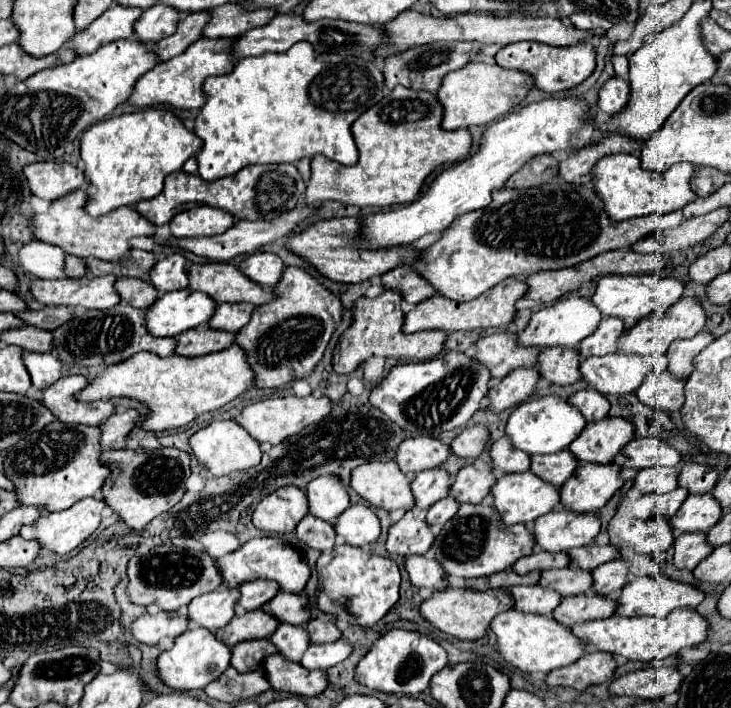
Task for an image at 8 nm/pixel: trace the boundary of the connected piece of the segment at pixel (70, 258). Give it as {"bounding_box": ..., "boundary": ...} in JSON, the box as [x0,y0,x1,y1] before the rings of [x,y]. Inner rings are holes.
{"bounding_box":[65,255,87,277],"boundary":[[[65,255],[65,277],[83,277],[87,275],[87,267],[85,267],[85,261],[75,257],[75,255]]]}

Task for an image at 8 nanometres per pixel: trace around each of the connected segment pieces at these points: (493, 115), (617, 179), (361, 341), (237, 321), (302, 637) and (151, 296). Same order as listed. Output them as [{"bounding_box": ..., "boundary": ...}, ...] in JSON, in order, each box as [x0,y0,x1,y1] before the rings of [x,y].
[{"bounding_box":[437,63,533,131],"boundary":[[[469,63],[467,67],[451,71],[447,77],[443,77],[443,83],[437,91],[437,99],[443,107],[443,129],[451,131],[471,125],[487,125],[517,107],[531,87],[533,79],[527,73],[503,69],[499,65]]]},{"bounding_box":[593,153,697,221],"boundary":[[[617,153],[617,155],[607,155],[599,159],[599,163],[595,163],[593,191],[603,201],[605,213],[609,215],[611,221],[625,221],[651,213],[663,215],[663,213],[683,209],[687,203],[691,203],[691,199],[697,199],[697,195],[691,191],[689,185],[691,175],[693,175],[693,167],[689,163],[679,163],[663,173],[655,173],[655,171],[641,169],[637,157],[627,153]]]},{"bounding_box":[333,291,447,375],"boundary":[[[383,291],[373,299],[365,299],[365,297],[357,299],[353,305],[353,323],[343,331],[343,335],[339,337],[333,349],[333,371],[339,375],[349,375],[357,369],[357,365],[361,365],[365,359],[373,355],[395,357],[395,359],[413,357],[419,361],[427,361],[441,353],[441,347],[447,339],[445,331],[421,331],[421,333],[403,335],[401,323],[403,323],[403,313],[401,313],[399,295],[395,295],[395,291]]]},{"bounding_box":[207,303,255,331],"boundary":[[[221,303],[215,307],[215,315],[207,321],[207,327],[217,331],[239,331],[247,325],[253,309],[255,305],[251,303]]]},{"bounding_box":[271,623,311,661],"boundary":[[[281,623],[275,635],[271,637],[271,641],[279,649],[279,653],[291,661],[301,661],[303,653],[311,645],[307,629],[301,625],[289,625],[289,623]]]},{"bounding_box":[115,277,157,309],"boundary":[[[121,277],[121,279],[115,281],[115,291],[121,297],[121,301],[125,301],[131,307],[137,307],[137,309],[149,309],[151,303],[157,299],[155,287],[151,287],[143,279]]]}]

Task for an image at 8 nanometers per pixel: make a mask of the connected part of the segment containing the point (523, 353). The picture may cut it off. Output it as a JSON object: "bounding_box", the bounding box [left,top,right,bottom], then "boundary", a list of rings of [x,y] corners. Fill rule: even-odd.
{"bounding_box":[477,331,539,379],"boundary":[[[511,331],[493,333],[481,337],[477,343],[477,355],[481,363],[487,365],[493,379],[503,379],[515,367],[535,367],[539,347],[521,347],[517,345],[517,335]]]}

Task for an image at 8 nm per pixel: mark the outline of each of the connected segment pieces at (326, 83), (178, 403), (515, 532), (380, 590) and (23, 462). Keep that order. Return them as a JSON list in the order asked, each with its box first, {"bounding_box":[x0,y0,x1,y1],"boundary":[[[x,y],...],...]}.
[{"bounding_box":[195,43,383,181],"boundary":[[[295,43],[279,55],[267,53],[239,59],[231,73],[211,77],[203,83],[207,101],[195,119],[195,135],[203,139],[203,149],[197,153],[197,173],[205,181],[217,181],[235,175],[247,165],[295,163],[313,155],[325,155],[341,165],[355,165],[359,155],[351,137],[351,123],[383,99],[383,87],[383,73],[375,61],[353,55],[315,55],[309,43]]]},{"bounding_box":[75,345,253,431],"boundary":[[[231,345],[223,351],[203,357],[159,357],[151,353],[135,353],[133,357],[109,365],[105,371],[93,375],[87,385],[75,395],[77,401],[109,401],[113,397],[127,397],[143,403],[147,413],[141,419],[145,431],[177,429],[193,421],[197,415],[219,409],[251,389],[253,371],[247,367],[243,349]]]},{"bounding_box":[433,503,535,579],"boundary":[[[463,503],[459,507],[457,515],[447,521],[433,543],[435,559],[441,563],[441,567],[449,575],[457,575],[463,579],[507,571],[517,559],[531,555],[533,547],[535,535],[531,533],[531,529],[527,529],[527,525],[503,525],[501,515],[495,507],[471,503]]]},{"bounding_box":[317,545,401,627],"boundary":[[[341,545],[331,551],[329,563],[323,567],[323,579],[317,593],[319,611],[339,617],[343,607],[343,619],[351,625],[373,627],[399,599],[401,573],[391,557],[379,557],[353,545]]]},{"bounding_box":[3,421,107,513],"boundary":[[[53,421],[7,451],[3,473],[13,481],[19,505],[33,505],[45,513],[63,511],[83,497],[99,495],[103,479],[107,479],[107,467],[99,463],[99,427]]]}]

